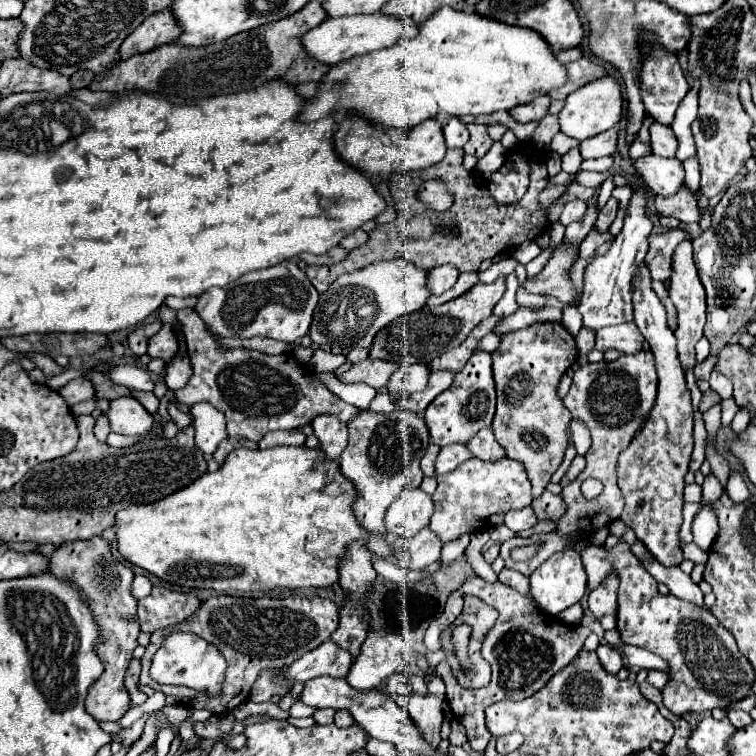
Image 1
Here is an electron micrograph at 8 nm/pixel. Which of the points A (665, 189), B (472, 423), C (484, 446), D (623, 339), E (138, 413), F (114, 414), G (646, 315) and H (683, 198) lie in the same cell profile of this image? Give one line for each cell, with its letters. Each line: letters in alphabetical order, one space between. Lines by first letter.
A
B
C
D
E F
G
H

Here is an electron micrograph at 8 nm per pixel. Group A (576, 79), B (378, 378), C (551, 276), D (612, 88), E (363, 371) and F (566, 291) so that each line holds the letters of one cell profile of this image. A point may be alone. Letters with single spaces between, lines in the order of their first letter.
A
B E
C F
D

